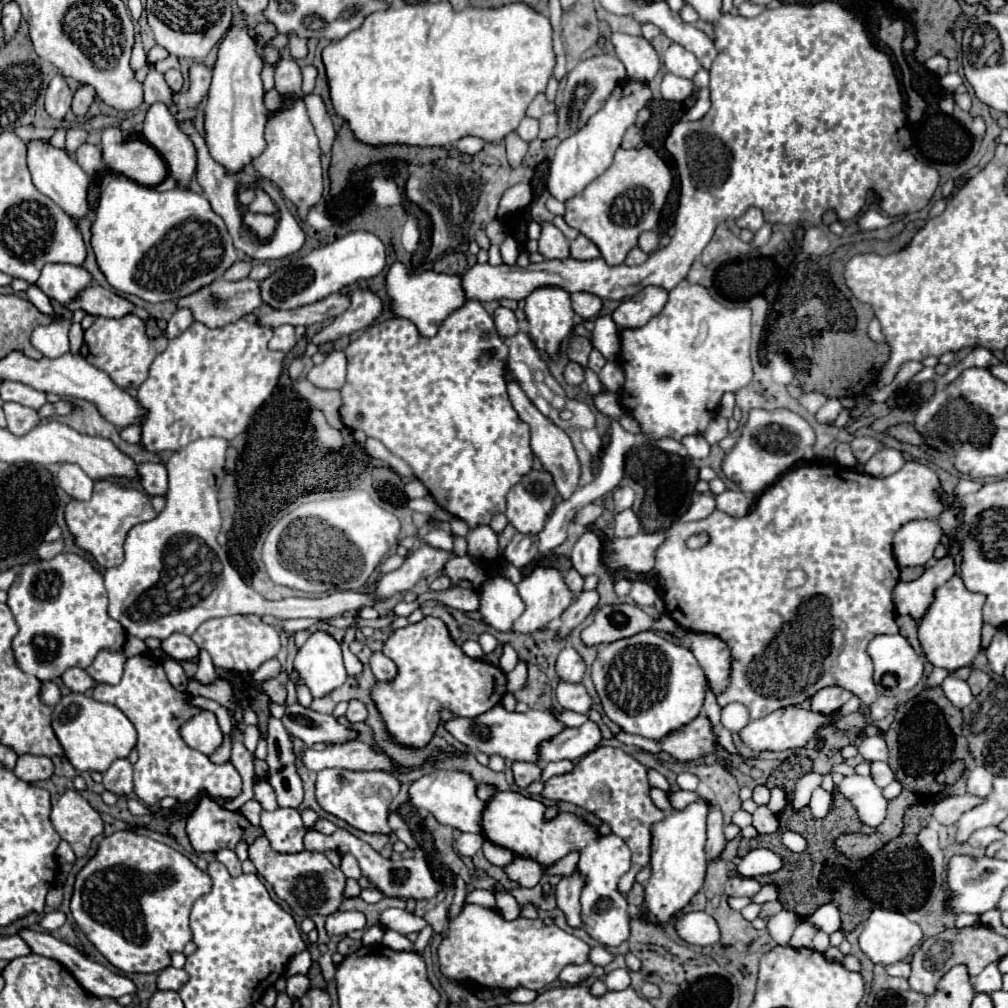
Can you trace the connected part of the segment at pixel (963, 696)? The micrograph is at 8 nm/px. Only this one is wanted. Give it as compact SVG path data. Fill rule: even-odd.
M946 678L942 682L942 688L944 688L944 694L946 698L956 706L956 708L964 708L968 706L974 696L970 692L970 686L964 682L964 680L958 680L958 678Z

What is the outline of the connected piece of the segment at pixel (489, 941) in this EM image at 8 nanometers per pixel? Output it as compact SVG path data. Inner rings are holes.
M466 904L464 910L456 920L448 924L450 934L442 940L438 948L438 960L440 960L440 970L446 978L452 982L472 982L482 988L530 988L530 990L540 990L546 984L554 982L560 974L560 970L568 964L582 964L588 961L590 946L576 936L552 926L544 926L542 920L528 920L518 916L512 922L506 922L496 910L486 910L476 904Z

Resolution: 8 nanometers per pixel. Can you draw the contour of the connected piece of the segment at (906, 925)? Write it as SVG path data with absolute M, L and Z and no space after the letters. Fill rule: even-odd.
M874 910L860 934L860 948L874 964L896 964L910 958L922 940L918 924L892 910Z

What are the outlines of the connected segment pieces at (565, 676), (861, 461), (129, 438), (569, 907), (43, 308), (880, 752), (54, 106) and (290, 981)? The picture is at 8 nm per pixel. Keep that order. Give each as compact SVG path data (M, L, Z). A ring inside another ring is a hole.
M564 648L560 652L558 662L556 662L556 672L558 672L558 676L562 680L566 680L566 682L582 682L584 670L586 670L586 664L584 664L582 656L574 648Z
M854 438L854 442L850 444L850 448L852 448L852 454L856 456L856 466L852 466L852 470L854 472L864 472L864 464L868 462L868 458L872 456L872 454L876 454L882 446L874 440L874 438Z
M130 424L130 426L122 428L122 430L120 430L120 438L126 440L126 442L136 444L136 442L140 440L140 426L138 426L138 424Z
M572 874L568 878L562 878L556 886L556 902L558 908L564 912L568 926L572 928L582 928L580 920L580 890L582 890L584 878L580 874Z
M30 286L28 290L26 290L26 298L40 310L40 312L46 312L46 314L50 314L54 321L57 321L57 315L54 310L52 310L52 306L50 306L50 298L40 290L40 288L36 288L36 286Z
M870 736L870 738L864 738L858 746L858 752L862 754L862 758L866 762L876 762L876 760L882 760L886 762L888 760L888 748L886 748L886 742L880 738L880 736Z
M56 74L46 90L46 112L52 118L64 118L64 114L70 110L74 92L66 84L66 78L62 74Z
M294 974L294 976L288 976L288 978L286 978L286 994L288 994L292 1000L302 998L308 988L310 988L310 980L308 980L304 974Z

